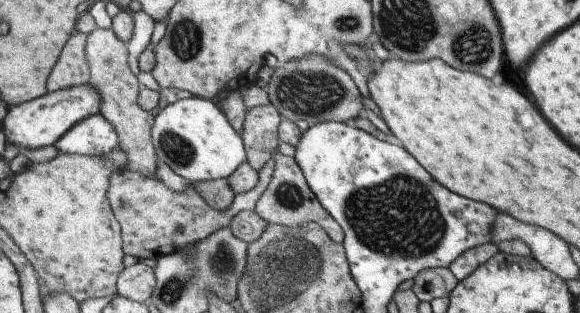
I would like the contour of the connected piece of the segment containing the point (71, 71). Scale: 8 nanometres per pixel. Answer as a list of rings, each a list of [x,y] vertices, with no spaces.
[[[76,31],[65,45],[48,80],[48,91],[65,90],[91,81],[87,56],[88,34]]]

